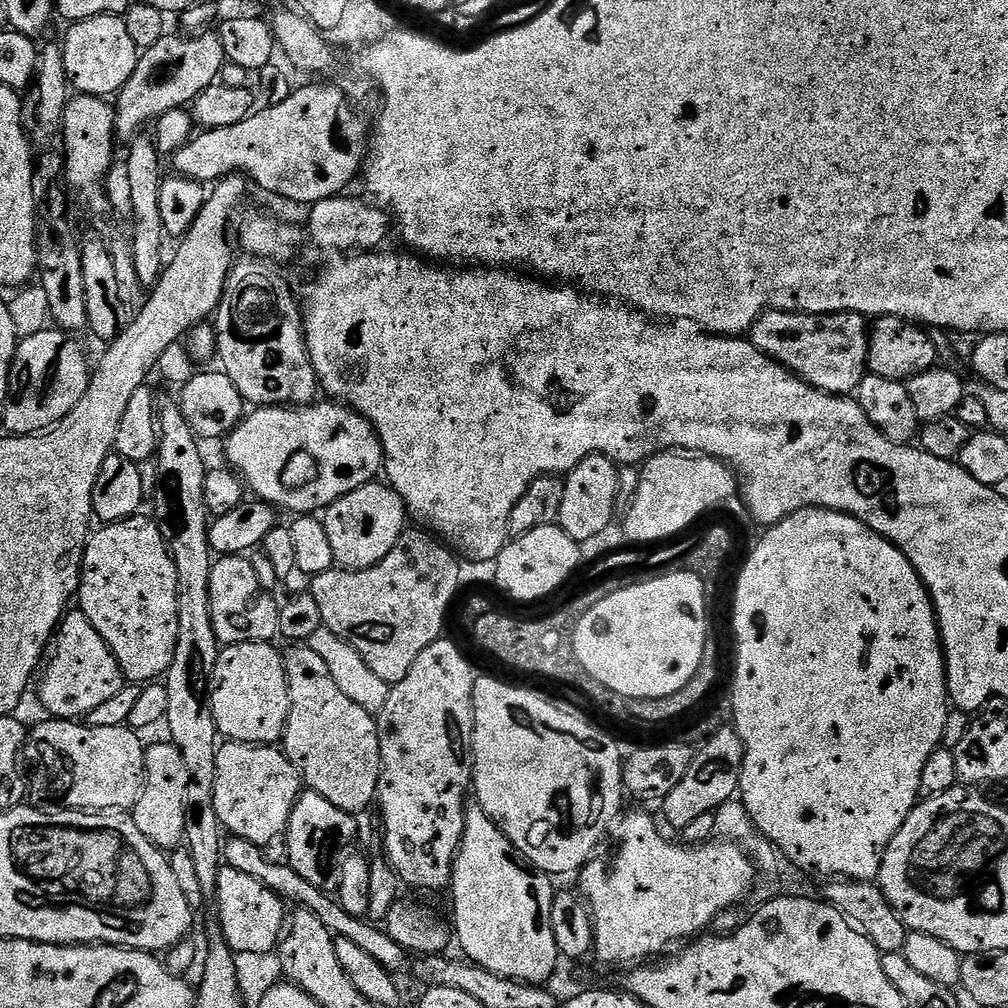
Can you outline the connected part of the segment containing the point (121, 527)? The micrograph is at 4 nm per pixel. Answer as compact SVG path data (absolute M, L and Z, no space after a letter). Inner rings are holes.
M137 514L131 520L97 527L89 535L83 549L84 568L79 569L78 608L102 634L108 649L114 654L125 681L132 686L143 686L159 681L174 662L178 642L178 578L166 542L155 519Z

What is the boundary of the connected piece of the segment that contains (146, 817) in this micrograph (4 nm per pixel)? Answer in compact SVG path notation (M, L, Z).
M171 742L165 744L149 743L144 749L144 787L136 799L136 807L131 809L132 821L146 834L154 847L161 850L181 847L184 844L184 827L186 826L186 786L188 771L186 762L182 762L180 749Z

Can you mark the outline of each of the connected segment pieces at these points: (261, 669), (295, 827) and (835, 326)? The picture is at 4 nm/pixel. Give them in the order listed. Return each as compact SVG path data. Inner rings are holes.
M265 642L262 644L230 644L221 647L220 657L212 671L212 678L210 681L210 707L214 714L214 722L216 723L217 733L225 741L235 742L237 744L258 744L261 746L272 746L277 743L284 735L284 727L286 726L286 718L290 710L290 690L286 682L286 670L284 669L284 658L281 649L276 649L277 645L272 642Z
M305 791L296 799L294 810L290 814L290 822L286 833L288 840L288 856L286 863L310 886L318 886L322 891L332 894L340 887L340 866L349 851L352 839L356 836L357 817L350 812L338 810L326 798L316 792Z
M765 310L754 322L750 339L762 354L776 360L810 387L846 396L855 393L866 374L869 327L869 321L856 312L806 314Z

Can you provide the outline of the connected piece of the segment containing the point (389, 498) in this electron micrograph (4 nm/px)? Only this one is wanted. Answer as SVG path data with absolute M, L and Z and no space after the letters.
M373 482L339 496L329 508L323 509L322 519L336 564L349 570L369 568L382 562L382 558L394 550L398 538L406 531L404 499L384 482Z

